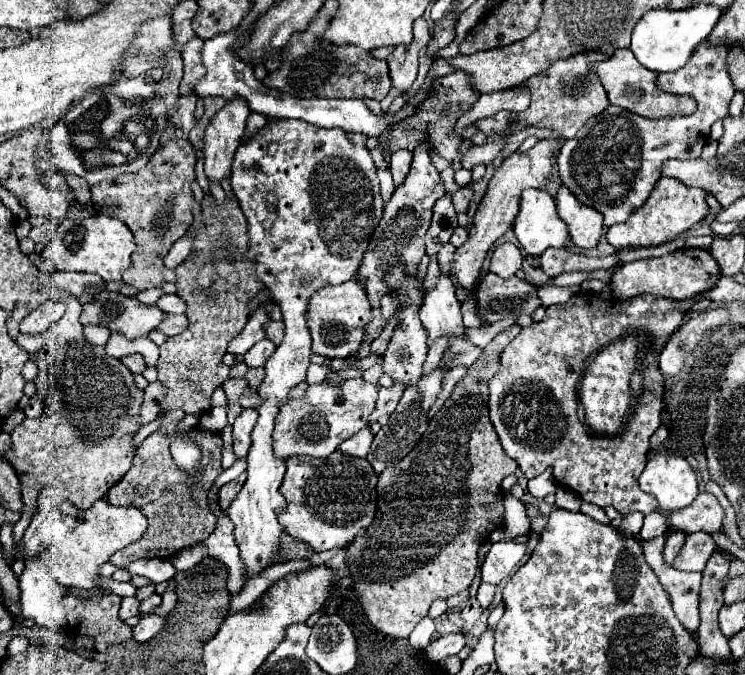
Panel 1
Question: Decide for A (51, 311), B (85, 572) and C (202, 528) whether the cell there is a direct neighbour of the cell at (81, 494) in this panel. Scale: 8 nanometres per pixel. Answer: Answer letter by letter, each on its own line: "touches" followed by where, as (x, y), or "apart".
A: touches (63, 303)
B: touches (93, 504)
C: touches (123, 474)

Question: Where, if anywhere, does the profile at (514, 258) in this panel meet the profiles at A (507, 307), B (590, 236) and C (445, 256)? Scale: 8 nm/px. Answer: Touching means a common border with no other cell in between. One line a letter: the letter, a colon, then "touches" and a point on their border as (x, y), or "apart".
A: touches (500, 275)
B: apart
C: apart

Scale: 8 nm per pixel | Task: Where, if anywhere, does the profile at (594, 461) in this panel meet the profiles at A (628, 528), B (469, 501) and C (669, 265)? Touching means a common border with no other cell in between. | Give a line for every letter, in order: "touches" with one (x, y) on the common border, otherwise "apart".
A: touches (636, 511)
B: touches (488, 407)
C: touches (647, 294)

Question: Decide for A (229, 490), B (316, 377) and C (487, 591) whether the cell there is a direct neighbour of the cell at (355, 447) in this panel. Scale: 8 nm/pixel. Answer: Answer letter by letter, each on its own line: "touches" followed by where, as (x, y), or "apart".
A: apart
B: apart
C: apart

